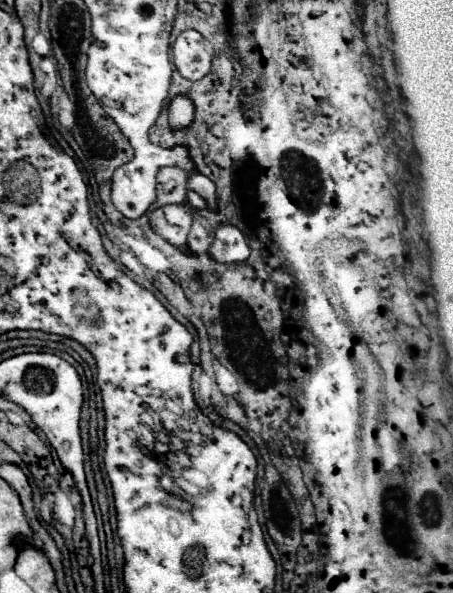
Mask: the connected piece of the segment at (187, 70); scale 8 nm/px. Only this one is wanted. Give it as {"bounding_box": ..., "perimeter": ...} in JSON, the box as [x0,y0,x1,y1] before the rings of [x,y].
{"bounding_box":[172,30,212,80],"perimeter":[[[184,30],[176,38],[172,54],[176,70],[188,80],[200,80],[210,72],[212,52],[204,36],[196,30]]]}

